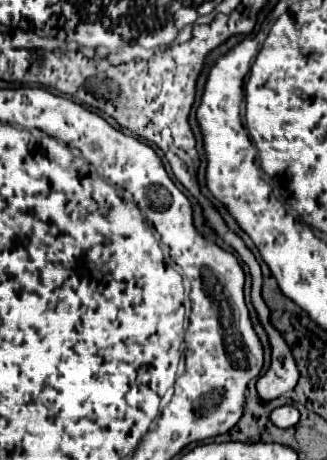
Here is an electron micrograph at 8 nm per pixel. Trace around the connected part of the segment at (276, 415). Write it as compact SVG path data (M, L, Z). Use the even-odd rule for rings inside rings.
M281 406L269 414L269 420L279 428L293 428L299 422L299 412L293 406Z

